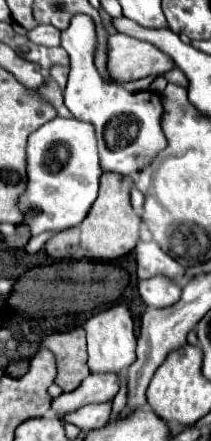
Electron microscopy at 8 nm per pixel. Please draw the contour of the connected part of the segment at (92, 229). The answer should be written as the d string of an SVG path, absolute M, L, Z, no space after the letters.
M104 173L100 177L100 195L88 213L88 219L80 223L80 227L72 227L72 231L62 231L46 241L44 251L54 259L120 259L132 251L138 239L140 217L134 213L130 205L130 189L132 179L116 173Z

